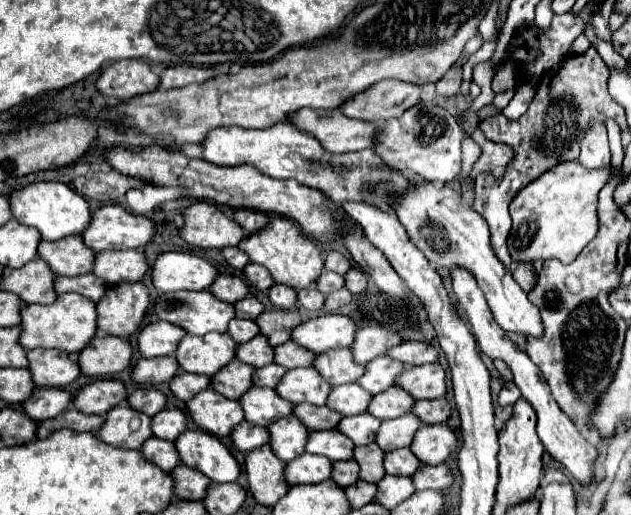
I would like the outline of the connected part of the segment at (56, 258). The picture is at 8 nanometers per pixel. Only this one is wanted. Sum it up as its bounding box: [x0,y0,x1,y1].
[39,235,95,277]

